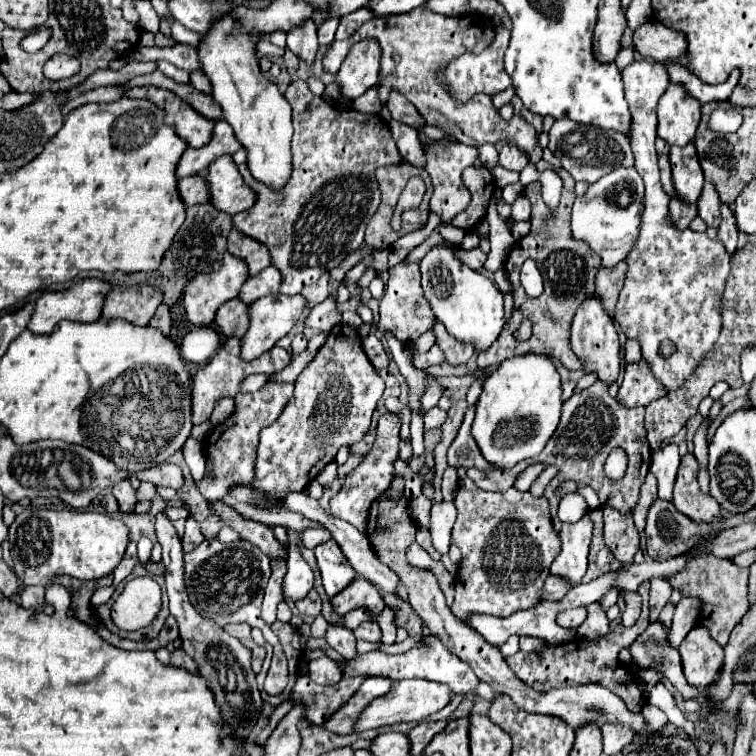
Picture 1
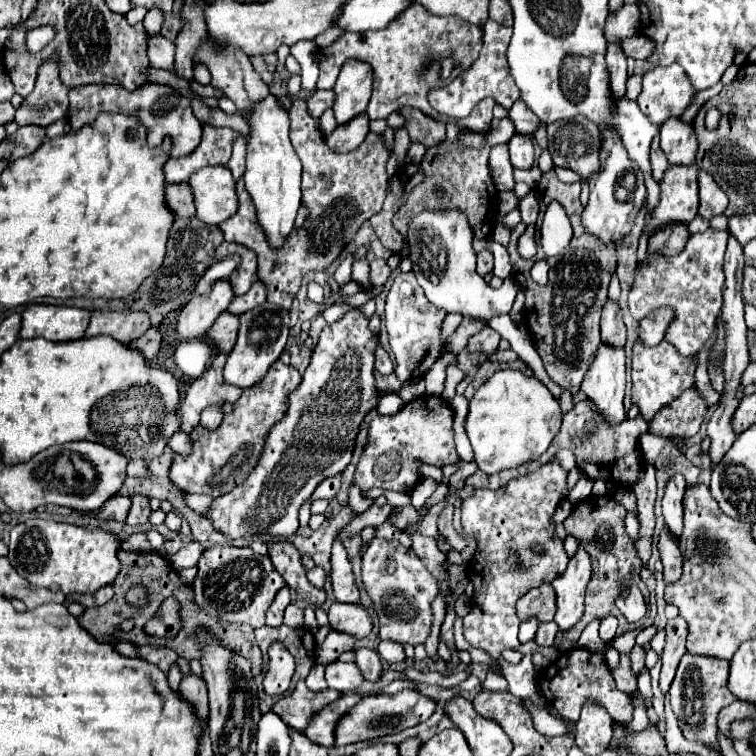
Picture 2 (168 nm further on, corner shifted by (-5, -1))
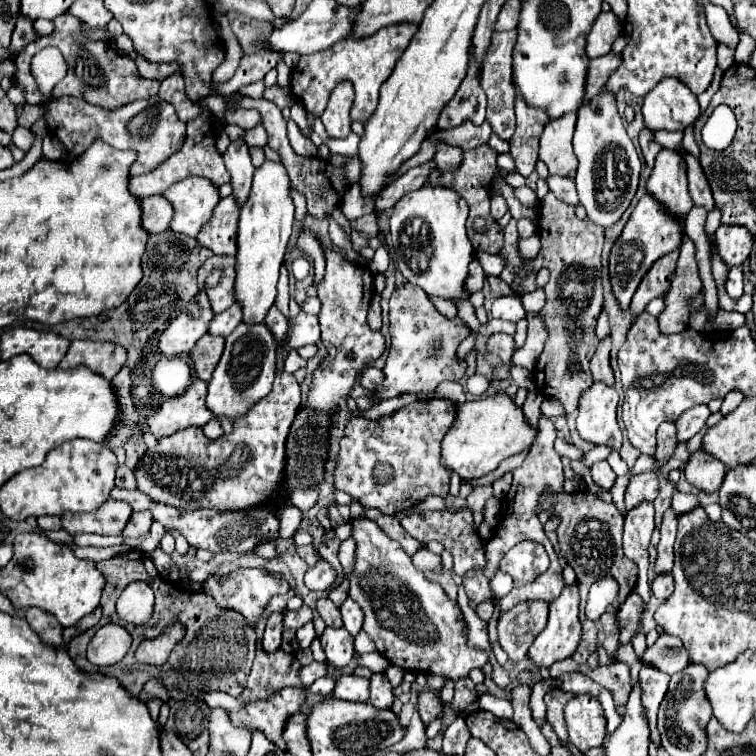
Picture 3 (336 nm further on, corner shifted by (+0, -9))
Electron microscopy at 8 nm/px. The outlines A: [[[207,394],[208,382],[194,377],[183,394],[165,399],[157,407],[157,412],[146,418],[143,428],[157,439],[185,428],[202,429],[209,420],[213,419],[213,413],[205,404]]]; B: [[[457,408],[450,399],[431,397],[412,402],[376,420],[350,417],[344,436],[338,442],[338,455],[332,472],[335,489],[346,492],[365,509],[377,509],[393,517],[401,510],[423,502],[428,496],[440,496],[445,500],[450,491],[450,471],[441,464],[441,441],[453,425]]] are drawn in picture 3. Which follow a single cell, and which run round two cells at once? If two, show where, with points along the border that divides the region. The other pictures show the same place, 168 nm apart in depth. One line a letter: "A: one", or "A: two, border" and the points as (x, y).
A: one
B: one

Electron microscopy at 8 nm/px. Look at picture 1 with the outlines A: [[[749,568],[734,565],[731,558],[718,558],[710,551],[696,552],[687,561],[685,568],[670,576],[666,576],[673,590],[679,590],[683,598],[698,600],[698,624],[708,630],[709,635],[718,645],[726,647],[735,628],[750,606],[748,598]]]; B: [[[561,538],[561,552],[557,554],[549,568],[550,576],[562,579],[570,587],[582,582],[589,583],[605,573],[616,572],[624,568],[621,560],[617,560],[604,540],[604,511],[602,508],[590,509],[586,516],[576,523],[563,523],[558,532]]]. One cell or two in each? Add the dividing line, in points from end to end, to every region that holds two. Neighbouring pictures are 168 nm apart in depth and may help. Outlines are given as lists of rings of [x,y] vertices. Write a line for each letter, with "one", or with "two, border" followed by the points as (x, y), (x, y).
A: one
B: two, border (586, 516), (592, 529), (587, 553), (587, 568), (581, 579), (582, 581)

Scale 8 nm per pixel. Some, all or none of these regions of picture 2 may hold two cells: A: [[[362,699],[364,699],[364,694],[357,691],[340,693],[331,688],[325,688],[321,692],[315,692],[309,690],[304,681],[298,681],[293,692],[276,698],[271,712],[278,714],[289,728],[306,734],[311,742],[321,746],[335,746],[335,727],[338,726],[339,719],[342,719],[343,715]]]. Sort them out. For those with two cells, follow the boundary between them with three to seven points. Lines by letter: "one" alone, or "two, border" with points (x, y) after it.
A: two, border (343, 695), (319, 709), (310, 718), (308, 725), (303, 731)

